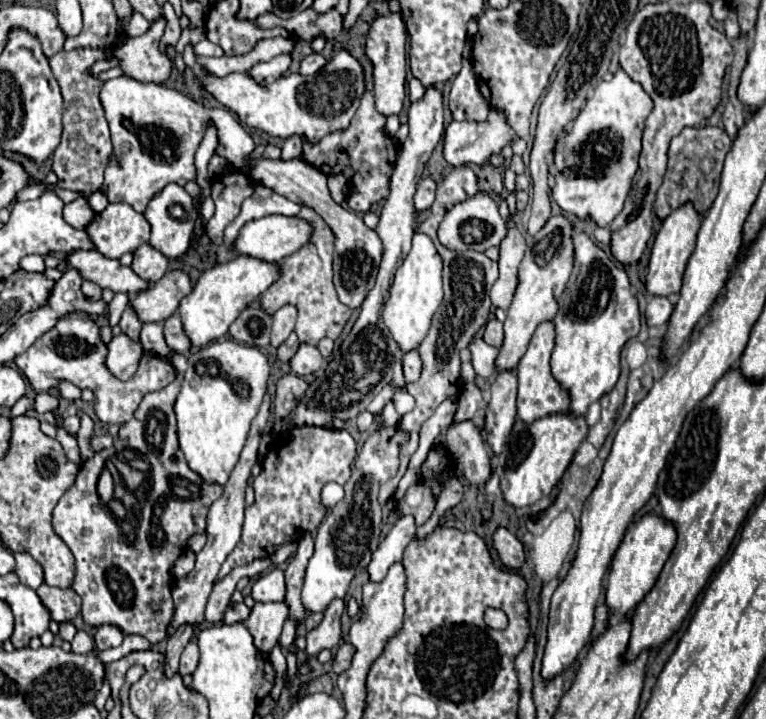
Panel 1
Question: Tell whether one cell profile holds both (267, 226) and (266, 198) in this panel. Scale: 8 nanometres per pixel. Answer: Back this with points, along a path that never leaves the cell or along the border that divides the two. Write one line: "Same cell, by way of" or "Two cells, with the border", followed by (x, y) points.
Two cells, with the border (233, 246), (238, 231), (250, 221), (275, 214), (296, 216)

